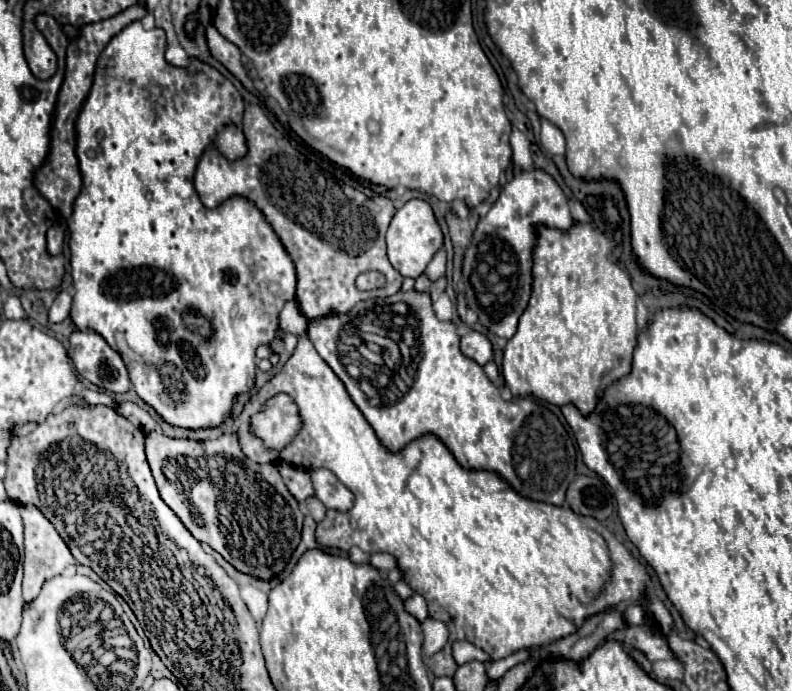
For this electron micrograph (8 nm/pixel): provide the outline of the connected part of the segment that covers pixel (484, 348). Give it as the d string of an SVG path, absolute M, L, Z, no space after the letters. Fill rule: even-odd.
M471 331L465 337L461 337L461 351L473 361L477 361L481 367L493 359L491 341L483 333L477 333L477 331Z

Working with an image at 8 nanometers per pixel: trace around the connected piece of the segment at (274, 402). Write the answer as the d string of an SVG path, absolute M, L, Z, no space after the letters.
M277 393L263 403L263 411L251 415L249 429L263 441L265 449L283 451L301 431L297 403L287 393Z

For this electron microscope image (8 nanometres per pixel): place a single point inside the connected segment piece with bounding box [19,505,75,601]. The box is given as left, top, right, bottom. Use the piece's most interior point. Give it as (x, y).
(46, 555)

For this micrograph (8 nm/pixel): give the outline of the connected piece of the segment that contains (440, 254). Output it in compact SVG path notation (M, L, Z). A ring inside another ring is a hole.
M443 247L433 255L433 259L431 259L431 263L427 265L425 273L429 275L431 281L435 281L435 279L439 279L441 275L445 275L445 249L443 249Z

